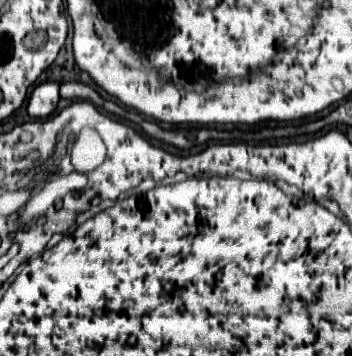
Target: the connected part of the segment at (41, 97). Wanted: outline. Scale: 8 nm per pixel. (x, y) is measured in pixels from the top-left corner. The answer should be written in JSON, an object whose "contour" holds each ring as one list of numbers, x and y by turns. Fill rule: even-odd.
{"contour":[[42,82,42,84,38,84,30,94,28,114,32,118,48,118,58,106,58,100,60,100,58,88,60,88,58,82]]}

